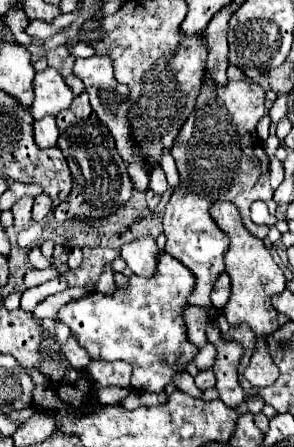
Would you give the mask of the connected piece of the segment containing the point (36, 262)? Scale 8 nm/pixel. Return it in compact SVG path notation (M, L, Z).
M39 246L31 248L31 252L29 252L29 262L31 262L35 268L39 268L39 270L43 270L43 268L49 268L49 266L51 266L51 260L49 260L49 258L45 258L45 256L41 254Z

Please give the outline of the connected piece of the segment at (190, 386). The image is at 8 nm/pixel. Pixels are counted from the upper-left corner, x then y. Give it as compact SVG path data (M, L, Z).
M188 372L176 375L173 380L173 384L177 389L186 394L189 394L194 398L202 397L203 392L196 387L194 378Z

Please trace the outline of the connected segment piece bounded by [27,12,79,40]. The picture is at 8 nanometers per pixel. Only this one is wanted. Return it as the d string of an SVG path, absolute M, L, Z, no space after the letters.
M73 12L73 14L61 14L61 16L57 16L57 18L51 20L51 22L33 20L33 22L29 22L27 34L29 34L31 38L35 38L35 40L49 40L51 36L63 32L77 16L79 16L79 12L77 12L77 14L75 14L75 12Z

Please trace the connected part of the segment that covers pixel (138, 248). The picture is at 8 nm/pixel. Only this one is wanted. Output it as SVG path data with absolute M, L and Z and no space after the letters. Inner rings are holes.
M139 238L121 246L121 258L137 276L153 276L157 270L157 252L161 252L153 238Z

